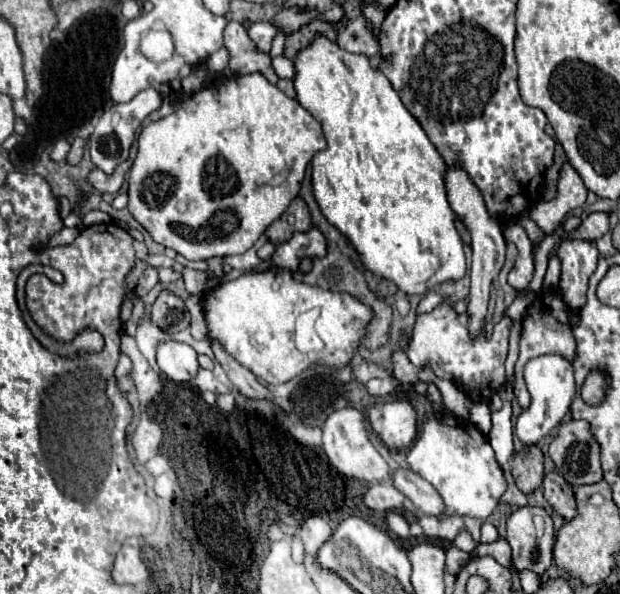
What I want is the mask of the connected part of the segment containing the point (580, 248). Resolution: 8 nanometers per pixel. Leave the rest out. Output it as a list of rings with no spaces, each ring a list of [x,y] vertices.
[[[563,241],[557,249],[557,257],[561,259],[561,281],[559,291],[565,297],[567,305],[577,311],[585,305],[587,283],[593,271],[597,269],[599,251],[595,243],[587,241]]]

